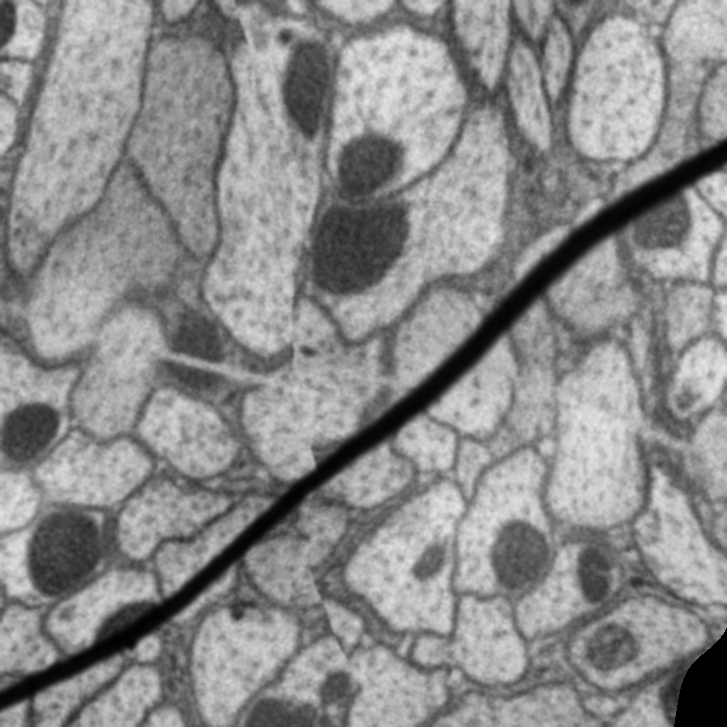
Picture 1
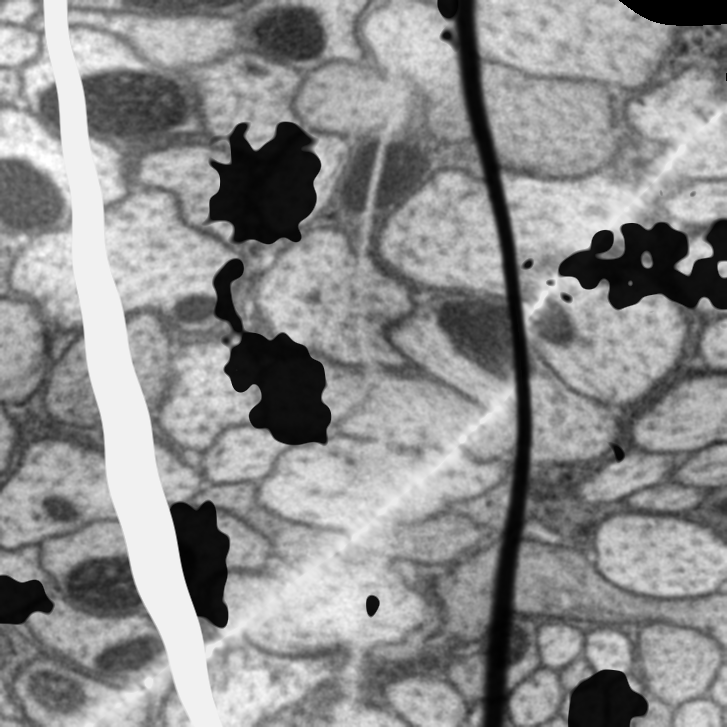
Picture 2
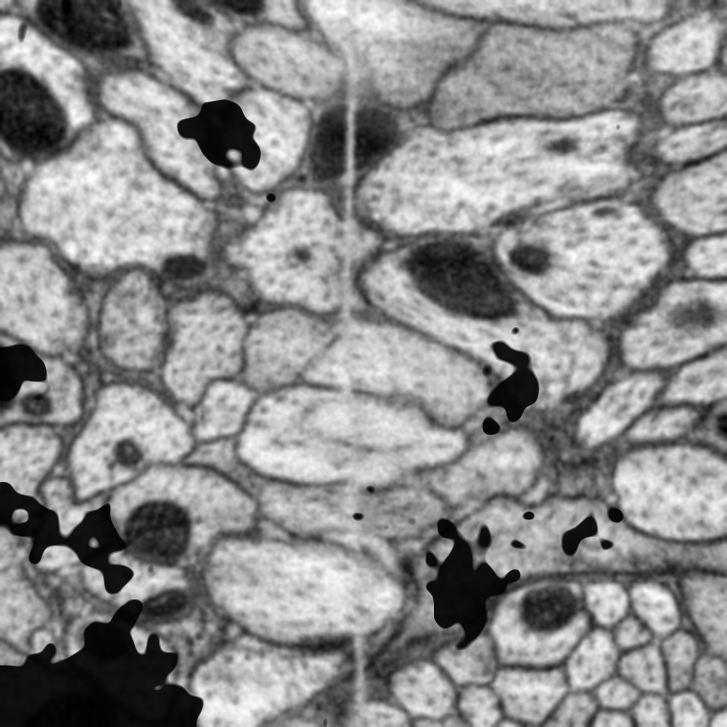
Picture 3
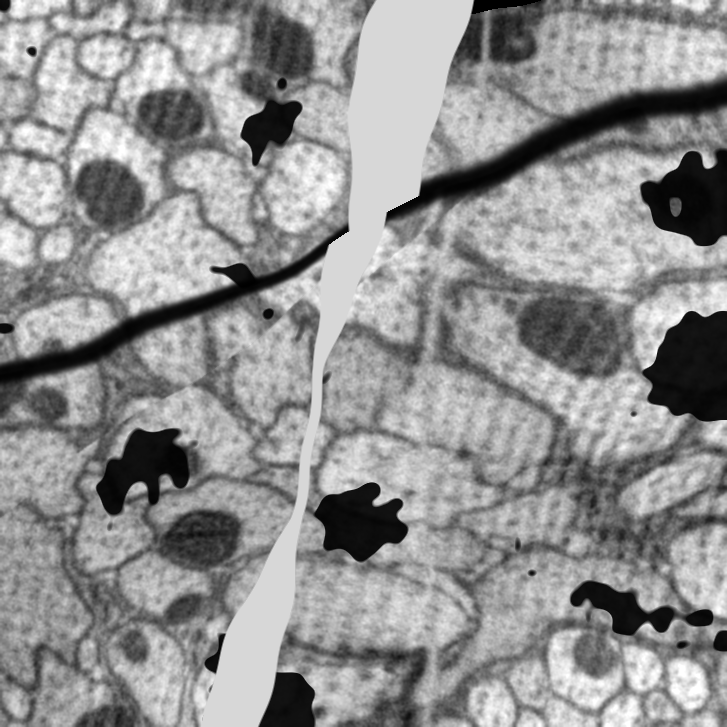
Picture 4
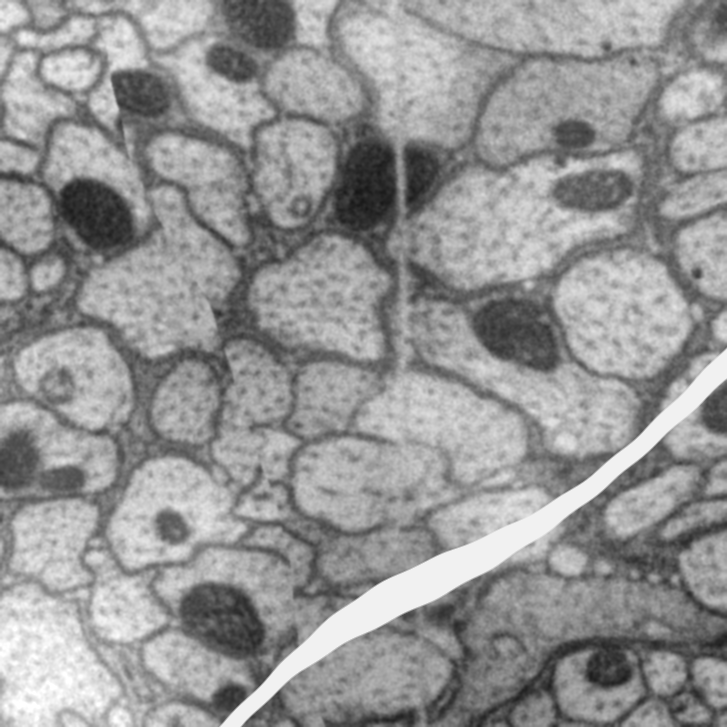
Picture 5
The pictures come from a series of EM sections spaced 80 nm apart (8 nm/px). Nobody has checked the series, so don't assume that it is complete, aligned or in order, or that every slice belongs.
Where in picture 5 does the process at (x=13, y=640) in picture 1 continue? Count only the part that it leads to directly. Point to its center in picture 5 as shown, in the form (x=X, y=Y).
(x=30, y=108)

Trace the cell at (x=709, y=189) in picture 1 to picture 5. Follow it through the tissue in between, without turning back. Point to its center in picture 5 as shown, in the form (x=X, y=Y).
(x=649, y=726)

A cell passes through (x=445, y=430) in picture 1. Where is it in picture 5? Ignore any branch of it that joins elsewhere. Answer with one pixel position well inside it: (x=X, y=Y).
(x=266, y=457)

